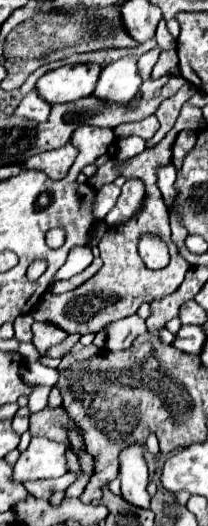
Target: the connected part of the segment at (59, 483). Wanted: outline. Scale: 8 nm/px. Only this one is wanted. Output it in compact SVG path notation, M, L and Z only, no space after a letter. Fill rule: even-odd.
M66 472L60 478L48 478L48 480L26 480L24 488L36 496L36 498L50 498L54 492L64 492L72 482L76 480L74 472Z

